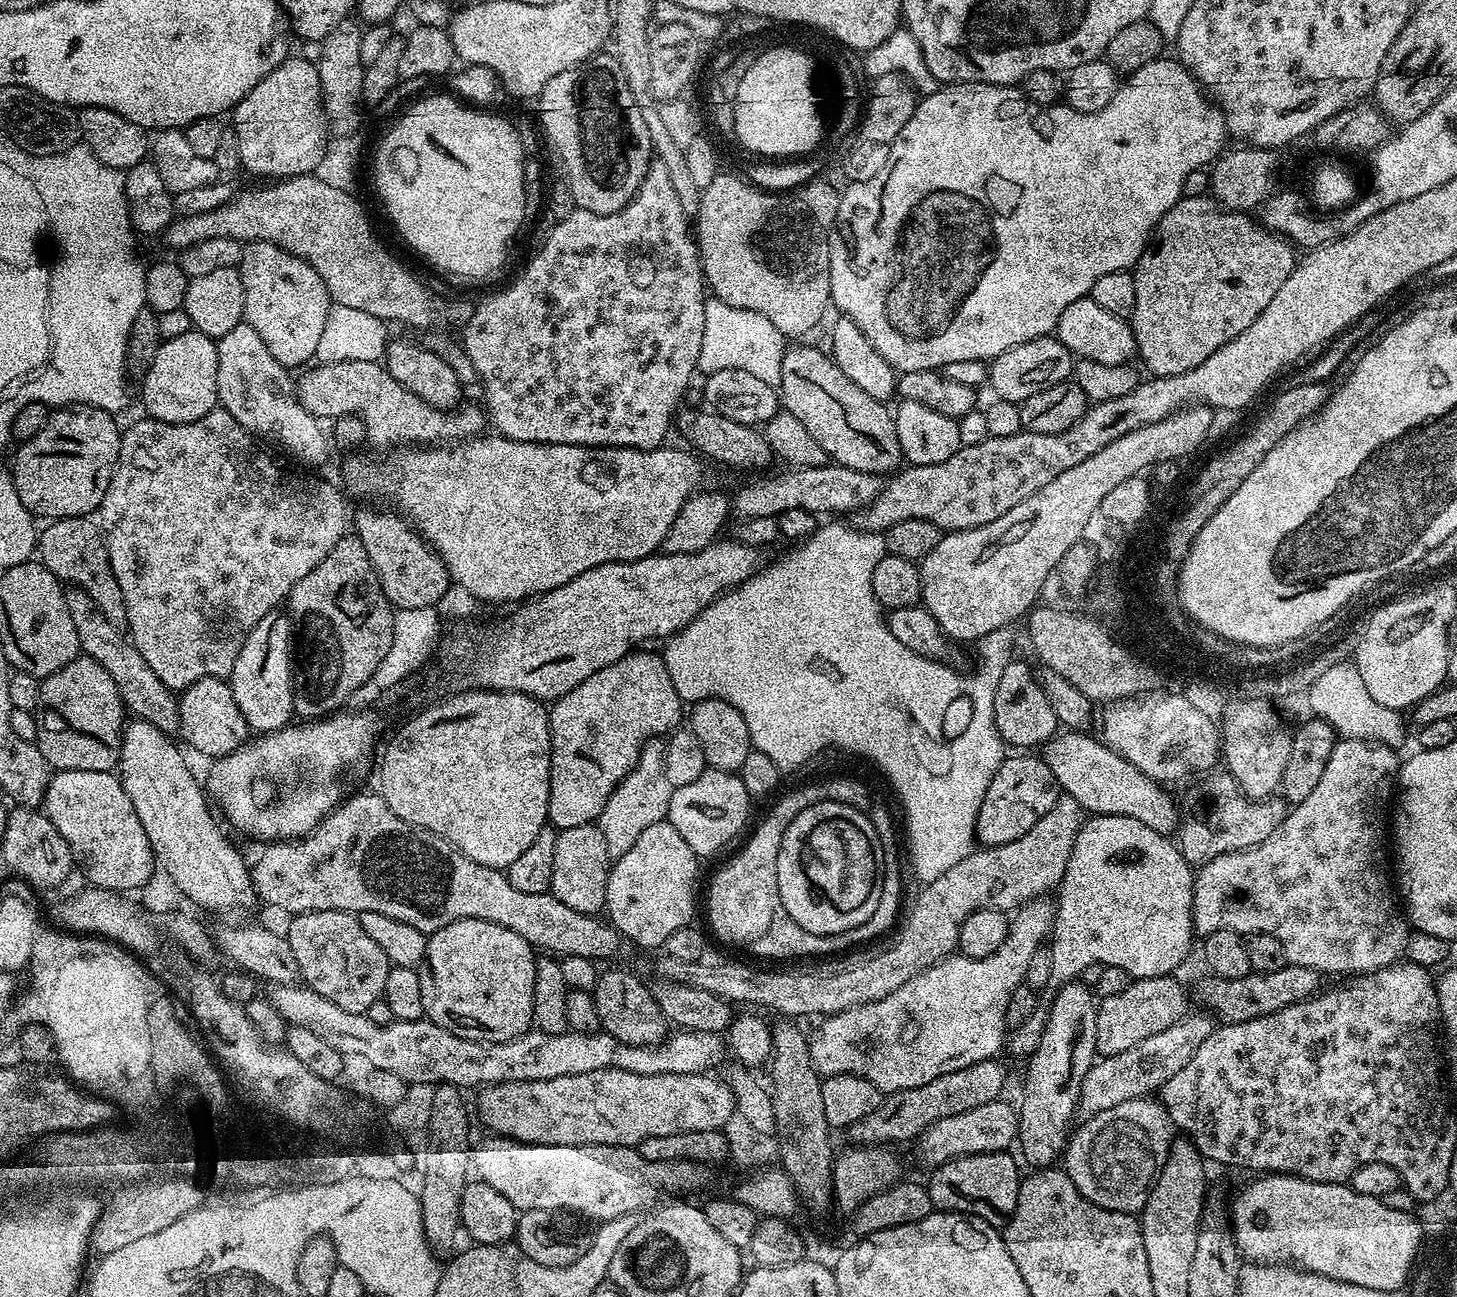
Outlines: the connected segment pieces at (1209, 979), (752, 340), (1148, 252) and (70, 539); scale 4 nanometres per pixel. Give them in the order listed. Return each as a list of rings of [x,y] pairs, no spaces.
[[[1297,964],[1286,965],[1282,970],[1273,972],[1254,972],[1246,978],[1222,978],[1221,976],[1205,975],[1205,980],[1196,988],[1196,996],[1201,1000],[1207,1011],[1220,1024],[1237,1024],[1250,1022],[1254,1018],[1262,1018],[1274,1014],[1291,1004],[1297,1004],[1315,996],[1321,987],[1321,973],[1306,966]]]
[[[715,298],[704,301],[706,326],[702,330],[702,350],[700,351],[701,373],[718,370],[746,370],[762,378],[762,382],[779,385],[782,374],[782,360],[786,351],[786,338],[762,314],[749,308],[730,306]]]
[[[1184,196],[1156,224],[1156,231],[1153,232],[1144,253],[1136,259],[1136,266],[1132,272],[1134,310],[1130,317],[1132,333],[1136,339],[1136,356],[1152,371],[1149,373],[1153,377],[1182,374],[1186,370],[1194,370],[1194,366],[1206,362],[1206,358],[1210,358],[1210,354],[1214,354],[1214,350],[1218,350],[1222,346],[1226,346],[1226,342],[1238,338],[1238,334],[1242,334],[1242,330],[1246,330],[1246,326],[1250,326],[1250,322],[1254,322],[1254,318],[1258,318],[1258,314],[1262,314],[1262,310],[1266,310],[1266,306],[1270,306],[1270,302],[1274,298],[1274,294],[1278,294],[1282,282],[1286,282],[1286,278],[1290,278],[1298,259],[1297,253],[1292,253],[1293,245],[1277,233],[1268,231],[1263,223],[1257,222],[1255,219],[1252,221],[1252,218],[1251,215],[1243,212],[1229,212],[1208,196]]]
[[[63,516],[60,520],[52,520],[49,528],[39,533],[38,560],[45,568],[54,573],[62,582],[71,582],[79,586],[110,618],[115,628],[123,629],[127,625],[126,602],[122,598],[122,589],[118,586],[118,578],[110,568],[110,558],[104,545],[104,534],[99,523],[88,516]]]

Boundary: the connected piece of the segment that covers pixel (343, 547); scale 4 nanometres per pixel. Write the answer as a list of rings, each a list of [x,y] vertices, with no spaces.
[[[346,534],[290,590],[286,601],[286,615],[292,622],[294,637],[294,690],[295,715],[300,718],[323,718],[337,710],[343,709],[344,704],[359,688],[363,689],[368,679],[378,670],[382,658],[386,658],[390,650],[390,642],[394,642],[394,622],[392,603],[380,585],[378,574],[370,562],[370,554],[366,554],[366,546],[355,534]]]

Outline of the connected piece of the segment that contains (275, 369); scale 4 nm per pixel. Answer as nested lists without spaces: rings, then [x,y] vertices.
[[[240,321],[229,334],[219,337],[216,348],[216,395],[219,405],[253,435],[277,440],[282,447],[302,460],[324,461],[328,454],[328,442],[318,424],[319,419],[298,402],[295,381],[293,377],[290,378],[289,369],[274,358],[258,332],[247,321]]]

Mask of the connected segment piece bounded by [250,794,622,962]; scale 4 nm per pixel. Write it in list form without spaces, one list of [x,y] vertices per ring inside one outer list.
[[[379,794],[352,796],[347,800],[348,797],[333,808],[332,813],[307,836],[287,842],[272,842],[265,847],[268,849],[257,858],[256,864],[254,860],[250,868],[252,884],[261,901],[265,900],[272,908],[281,908],[287,914],[312,911],[377,912],[386,914],[386,918],[398,918],[398,922],[406,922],[425,934],[434,933],[450,922],[485,920],[506,926],[506,930],[514,930],[514,934],[518,934],[518,938],[526,938],[533,949],[560,958],[581,956],[603,962],[622,945],[620,933],[599,915],[578,914],[564,902],[558,902],[551,891],[526,894],[523,890],[517,890],[515,886],[510,886],[507,875],[501,869],[482,866],[466,858],[433,832],[402,822],[402,818],[386,806]]]

